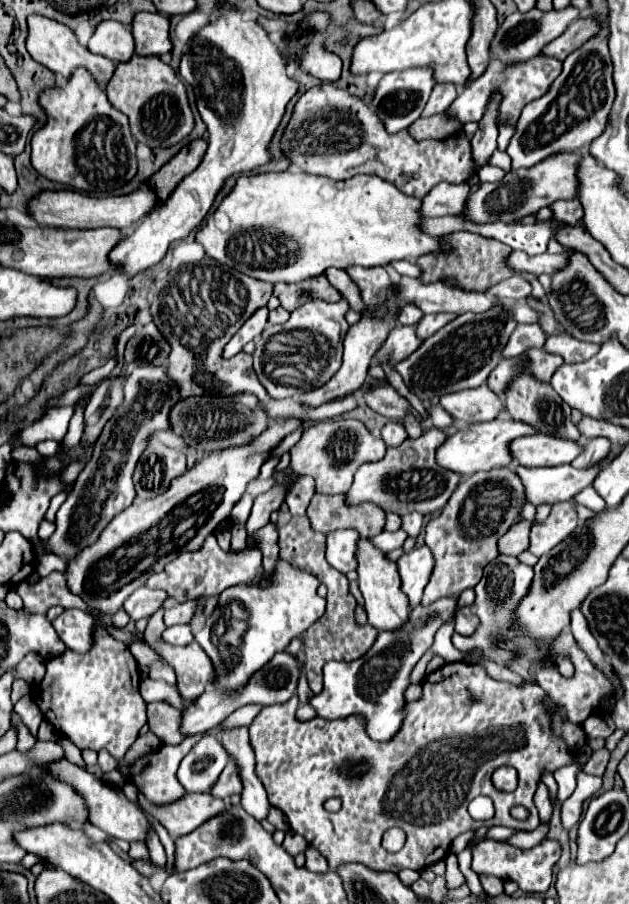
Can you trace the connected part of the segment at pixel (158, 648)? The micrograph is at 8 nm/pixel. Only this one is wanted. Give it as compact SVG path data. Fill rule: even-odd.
M160 608L157 612L155 612L155 616L149 616L147 618L147 628L145 628L145 632L143 632L143 638L145 638L145 642L161 656L161 662L165 662L167 666L171 666L173 670L175 670L175 674L177 674L177 690L179 690L179 694L181 694L181 698L185 700L185 702L193 702L199 694L203 694L205 692L205 688L211 684L211 680L215 678L215 670L213 670L213 666L211 666L211 660L209 660L209 656L203 652L203 648L197 644L197 642L191 642L191 646L171 646L169 642L165 642L163 640L162 633L166 629L166 626L163 622L165 608Z

